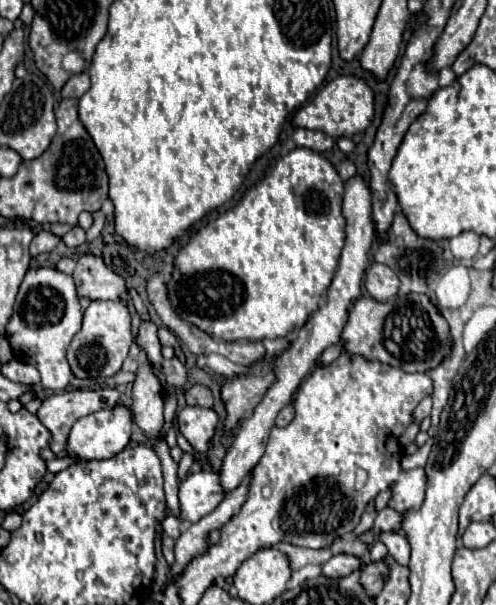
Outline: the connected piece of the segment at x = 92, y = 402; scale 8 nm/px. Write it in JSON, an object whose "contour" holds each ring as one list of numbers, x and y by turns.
{"contour":[[115,388,103,390,71,390,63,394,53,394,43,400,37,410,37,418,51,432,49,448,59,454,65,450,65,442,71,426,101,408,115,408,121,402,121,394]]}

